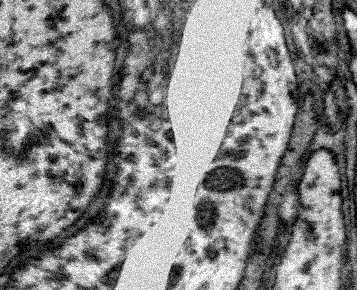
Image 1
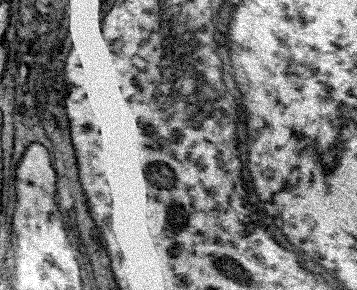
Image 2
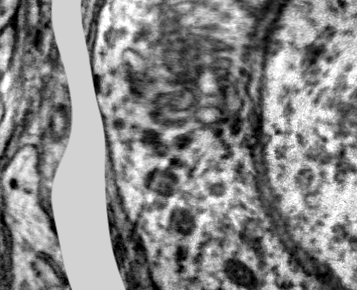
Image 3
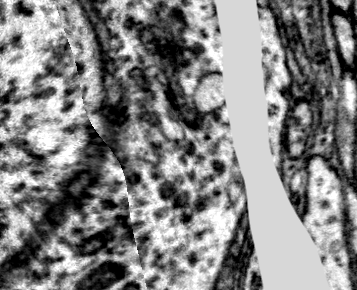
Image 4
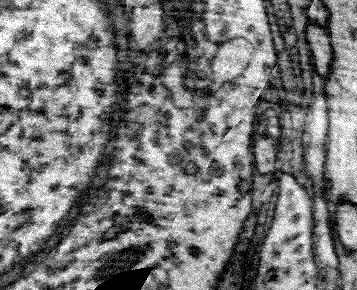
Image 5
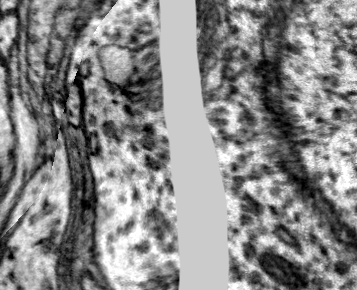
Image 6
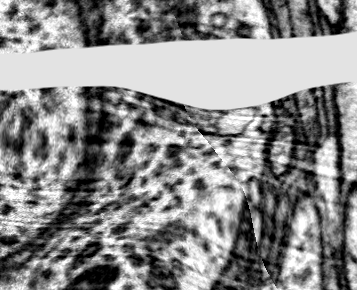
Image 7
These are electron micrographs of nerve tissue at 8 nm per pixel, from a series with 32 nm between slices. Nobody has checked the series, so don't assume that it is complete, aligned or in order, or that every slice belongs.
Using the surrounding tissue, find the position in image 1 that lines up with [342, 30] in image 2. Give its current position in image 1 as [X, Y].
[11, 27]

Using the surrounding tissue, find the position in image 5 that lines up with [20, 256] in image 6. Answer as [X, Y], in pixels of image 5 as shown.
[296, 283]

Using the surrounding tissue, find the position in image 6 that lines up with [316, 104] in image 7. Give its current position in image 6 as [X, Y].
[28, 73]

